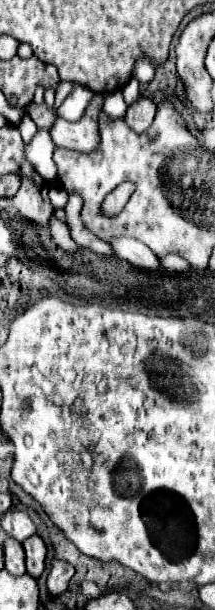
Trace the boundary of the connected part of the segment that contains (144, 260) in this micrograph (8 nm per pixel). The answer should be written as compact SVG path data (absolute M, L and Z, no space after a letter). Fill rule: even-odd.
M113 237L109 239L109 247L119 259L131 265L141 265L141 269L159 269L157 255L153 255L151 249L141 241L135 241L131 237Z

